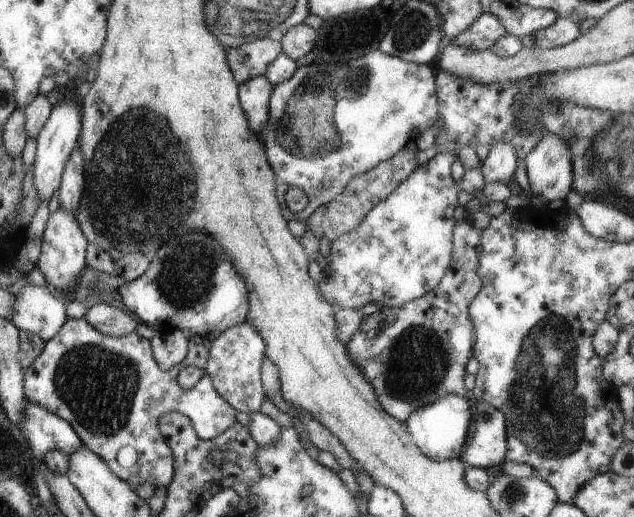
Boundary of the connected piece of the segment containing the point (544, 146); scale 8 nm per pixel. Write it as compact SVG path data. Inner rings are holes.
M548 135L525 158L530 191L545 203L566 199L574 175L568 142L558 135Z

